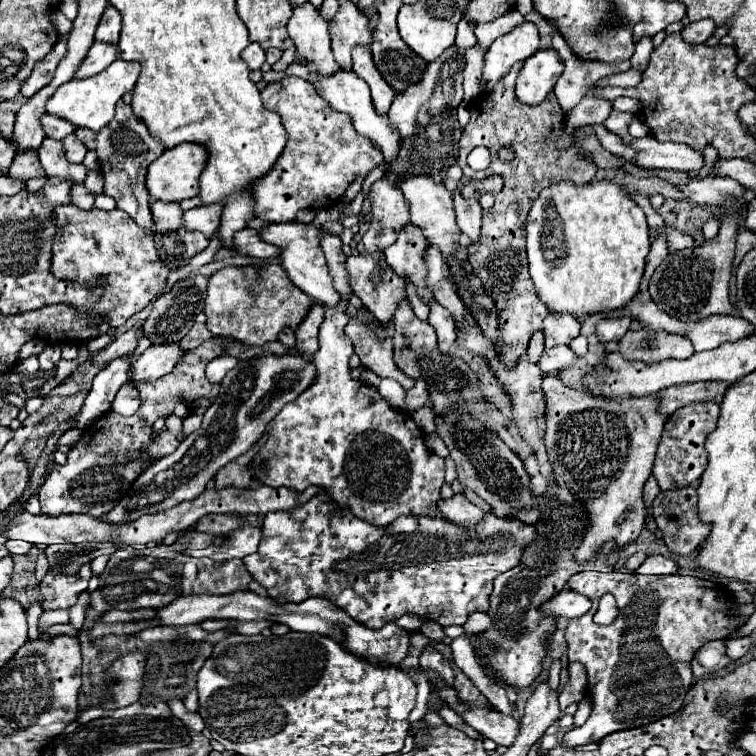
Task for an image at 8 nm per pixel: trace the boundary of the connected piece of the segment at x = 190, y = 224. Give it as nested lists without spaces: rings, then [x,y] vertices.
[[[220,203],[202,205],[202,207],[196,207],[196,209],[184,211],[182,225],[186,225],[188,231],[200,231],[210,239],[214,235],[214,231],[218,229],[220,215],[222,215],[222,205]]]

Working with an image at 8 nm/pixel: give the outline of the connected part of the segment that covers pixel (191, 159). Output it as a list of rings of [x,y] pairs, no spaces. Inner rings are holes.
[[[180,143],[174,149],[166,149],[154,163],[150,163],[146,173],[146,189],[152,201],[182,201],[198,195],[198,177],[206,163],[204,147],[196,143]]]

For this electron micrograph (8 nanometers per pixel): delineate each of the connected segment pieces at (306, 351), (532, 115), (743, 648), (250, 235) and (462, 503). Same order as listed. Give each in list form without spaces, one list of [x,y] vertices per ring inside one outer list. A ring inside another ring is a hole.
[[[312,303],[308,315],[296,329],[296,349],[302,355],[312,357],[318,351],[318,329],[324,321],[324,309],[320,303]]]
[[[514,63],[514,67],[494,85],[494,91],[476,97],[470,103],[470,123],[462,131],[460,139],[460,157],[458,161],[466,161],[472,147],[482,145],[480,139],[488,141],[488,149],[492,153],[492,163],[488,167],[490,173],[504,177],[504,187],[496,195],[496,203],[484,211],[482,217],[482,233],[476,245],[468,247],[468,261],[474,273],[482,279],[484,291],[494,299],[498,307],[498,319],[502,327],[502,337],[498,339],[502,361],[512,367],[522,351],[528,347],[528,341],[534,331],[542,327],[542,321],[550,315],[546,303],[538,299],[534,291],[534,283],[528,275],[528,259],[526,259],[526,237],[524,223],[526,213],[536,199],[538,191],[560,181],[570,179],[572,183],[588,183],[596,175],[596,165],[588,155],[582,155],[578,143],[584,139],[580,131],[572,133],[572,143],[568,149],[558,149],[556,141],[564,135],[564,113],[552,93],[552,97],[544,99],[540,105],[530,107],[516,99],[514,81],[522,69],[522,63]],[[500,147],[512,147],[514,159],[504,163],[498,157]]]
[[[730,637],[724,641],[726,643],[726,655],[736,661],[740,659],[750,647],[752,647],[752,639],[750,637]]]
[[[240,229],[234,235],[234,245],[238,247],[236,253],[258,257],[258,259],[272,259],[280,255],[280,249],[276,245],[270,245],[260,239],[260,231],[256,229]]]
[[[454,495],[450,499],[440,499],[438,501],[438,511],[452,523],[456,523],[458,527],[474,527],[482,521],[484,511],[476,505],[472,505],[464,495]]]

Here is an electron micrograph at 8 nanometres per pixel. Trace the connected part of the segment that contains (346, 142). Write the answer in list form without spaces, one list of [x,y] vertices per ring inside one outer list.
[[[288,77],[270,83],[262,91],[266,109],[276,111],[288,131],[288,143],[274,165],[274,171],[254,183],[256,215],[272,223],[294,221],[300,209],[324,209],[340,203],[344,191],[358,177],[366,177],[374,167],[384,163],[382,151],[370,139],[354,131],[350,115],[334,111],[314,89],[310,81]]]

